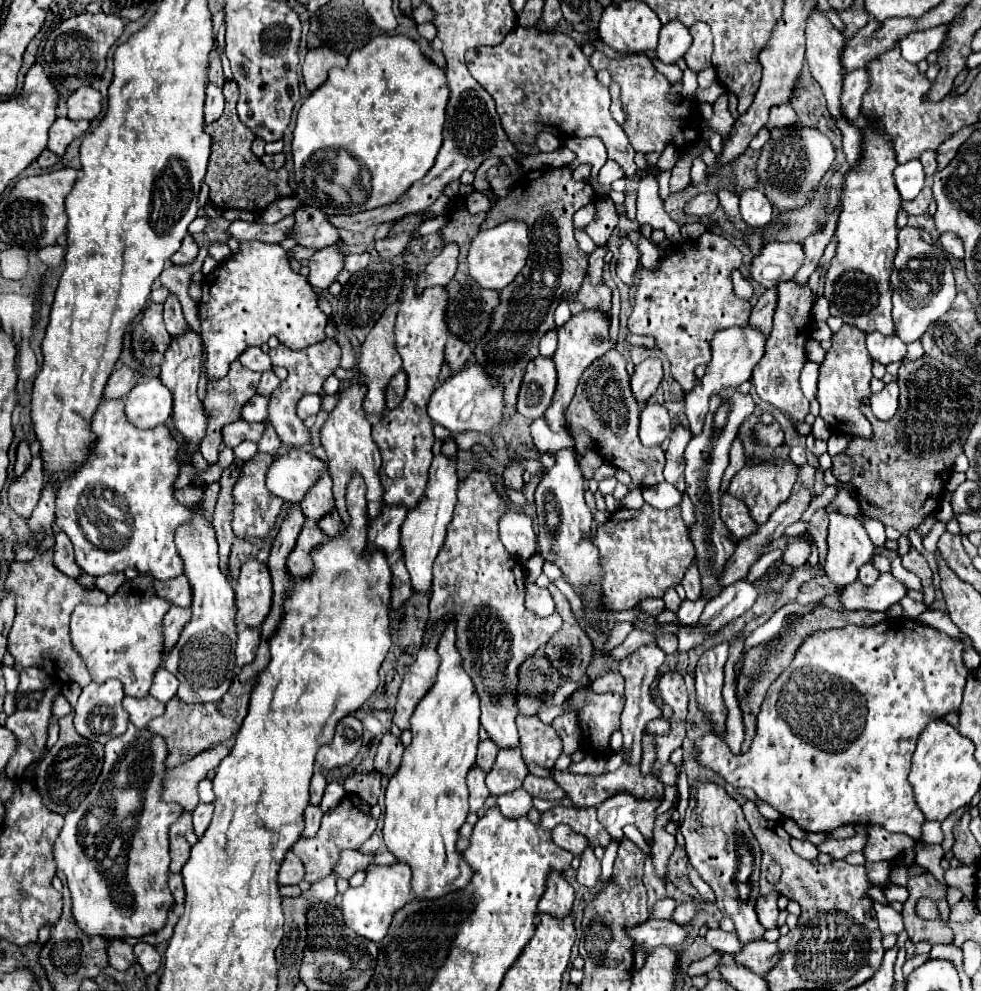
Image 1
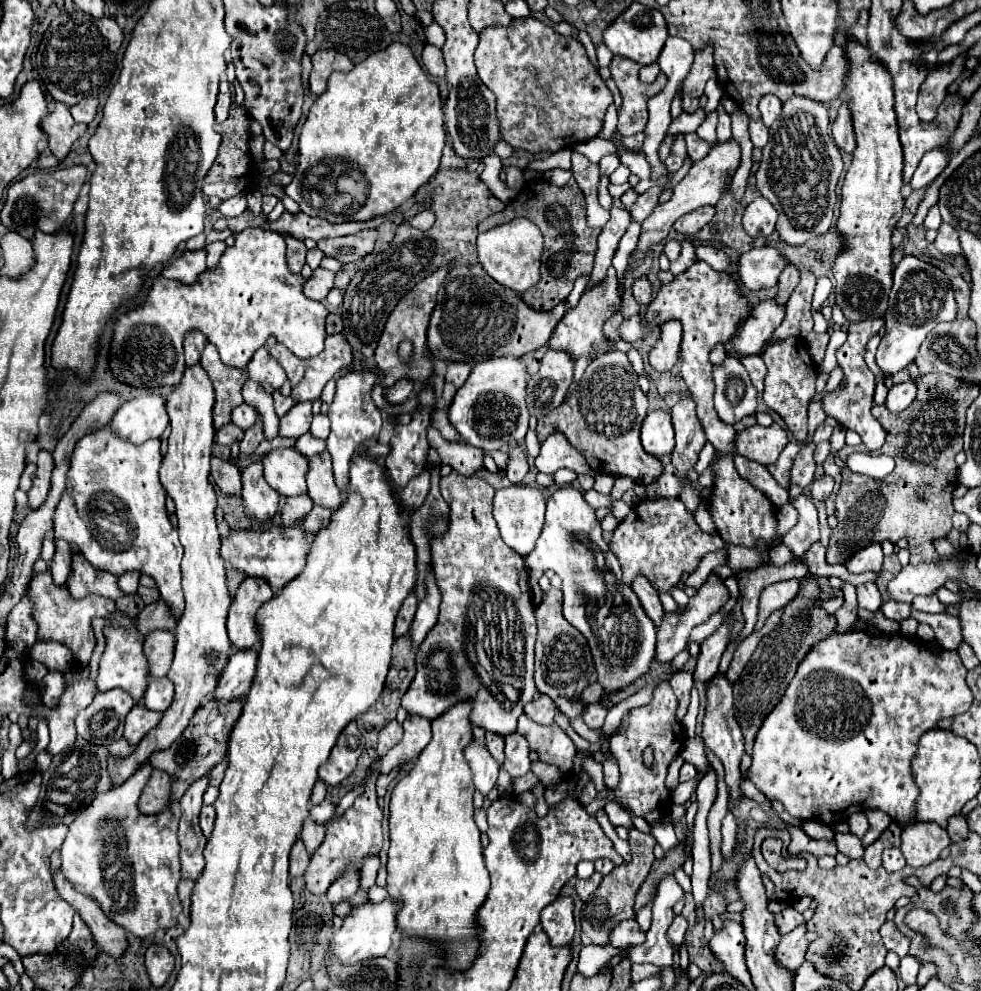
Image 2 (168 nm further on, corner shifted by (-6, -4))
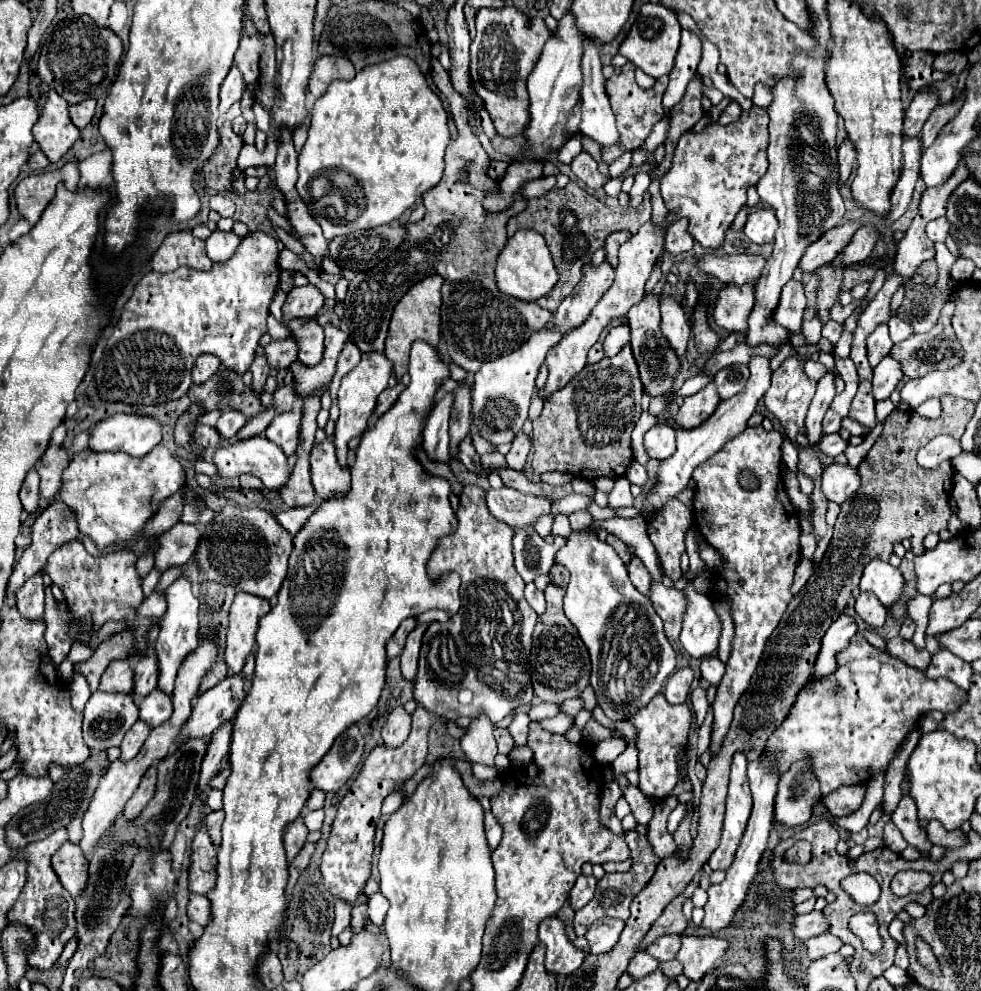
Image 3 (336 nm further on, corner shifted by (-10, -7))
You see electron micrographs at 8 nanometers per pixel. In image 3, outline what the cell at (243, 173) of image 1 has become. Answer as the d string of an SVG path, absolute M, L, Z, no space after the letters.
M223 122L223 126L219 128L219 136L221 136L219 150L203 166L203 176L205 176L207 188L213 188L217 192L227 194L229 186L231 186L233 170L237 168L239 152L241 152L245 142L239 134L233 132L231 122Z

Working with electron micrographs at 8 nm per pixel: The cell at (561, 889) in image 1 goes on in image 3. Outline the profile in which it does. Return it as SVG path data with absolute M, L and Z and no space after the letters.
M557 916L545 918L543 924L539 924L539 940L547 948L545 956L545 968L555 974L571 974L575 968L583 962L583 952L573 946L573 942L567 938L565 922Z

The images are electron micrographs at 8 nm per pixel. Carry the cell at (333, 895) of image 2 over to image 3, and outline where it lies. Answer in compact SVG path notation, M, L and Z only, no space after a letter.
M335 900L335 922L333 922L333 936L339 936L351 924L351 908L353 902Z

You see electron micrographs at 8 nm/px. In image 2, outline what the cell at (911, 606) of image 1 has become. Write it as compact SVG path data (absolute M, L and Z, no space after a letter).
M913 609L913 617L919 623L927 623L931 625L935 639L949 651L957 651L957 647L963 643L961 639L961 625L959 625L959 617L951 615L951 613L923 613L923 611L915 611Z

